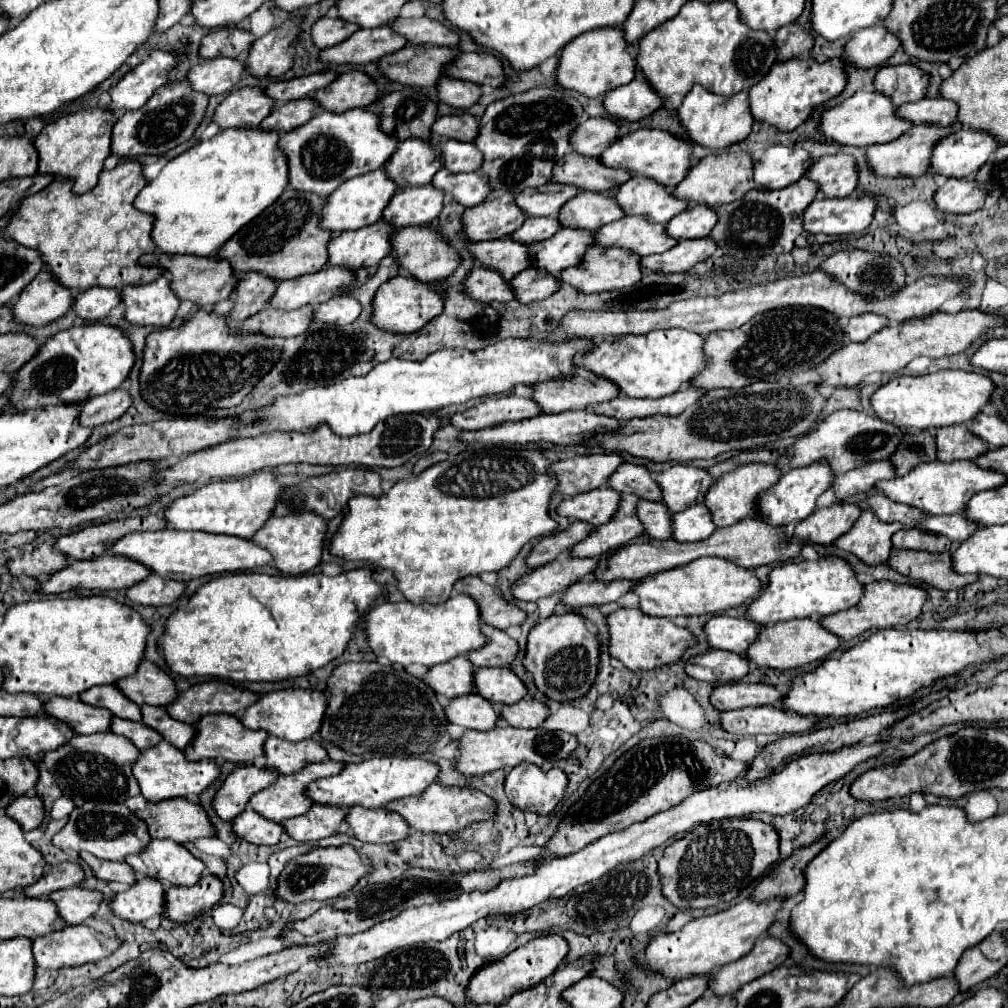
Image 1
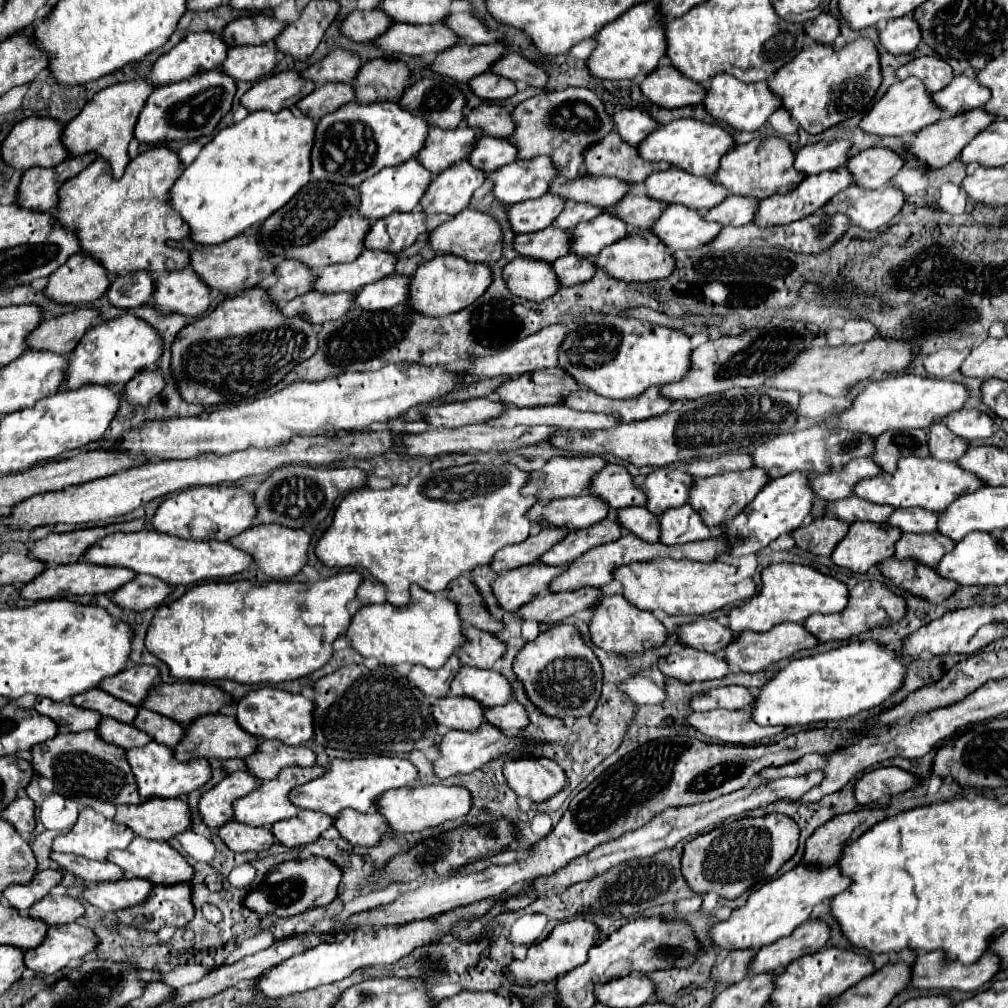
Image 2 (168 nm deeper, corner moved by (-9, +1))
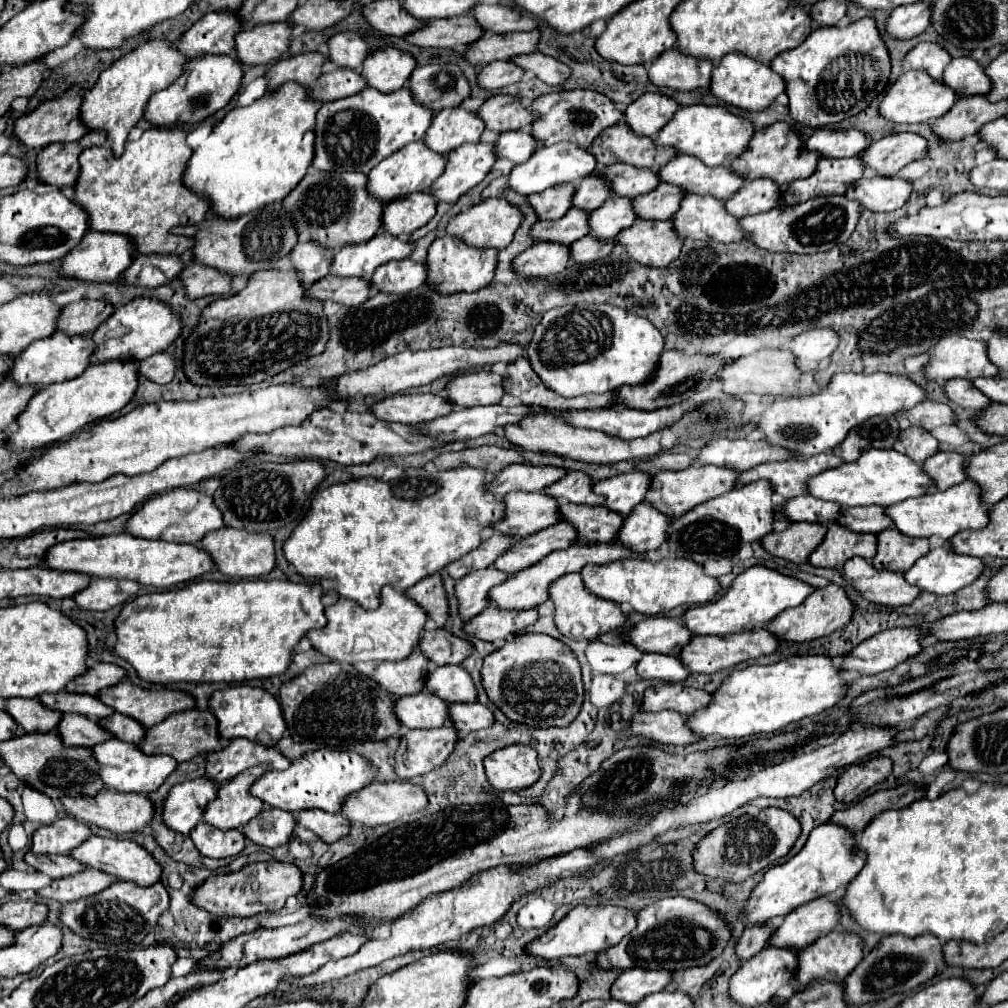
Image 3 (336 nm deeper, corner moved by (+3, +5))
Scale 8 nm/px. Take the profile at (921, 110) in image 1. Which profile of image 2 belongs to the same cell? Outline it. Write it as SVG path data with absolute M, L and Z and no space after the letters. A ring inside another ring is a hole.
M954 77L952 83L946 89L934 93L932 99L938 103L938 107L942 107L942 111L950 115L962 115L982 107L990 99L990 91L970 77Z

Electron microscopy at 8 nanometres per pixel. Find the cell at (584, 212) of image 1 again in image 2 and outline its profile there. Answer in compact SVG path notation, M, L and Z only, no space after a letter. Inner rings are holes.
M628 193L624 195L624 199L620 199L616 205L606 207L602 211L620 217L622 221L626 221L628 225L640 227L640 229L650 229L650 225L658 219L660 211L666 207L668 203L660 203L654 201L650 197L646 197L644 193Z

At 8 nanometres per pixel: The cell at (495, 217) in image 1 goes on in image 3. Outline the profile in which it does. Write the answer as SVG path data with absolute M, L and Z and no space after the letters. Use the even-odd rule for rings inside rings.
M564 183L556 187L548 187L542 193L530 195L530 203L540 215L540 219L560 219L564 213L572 207L572 197L574 197L574 185Z

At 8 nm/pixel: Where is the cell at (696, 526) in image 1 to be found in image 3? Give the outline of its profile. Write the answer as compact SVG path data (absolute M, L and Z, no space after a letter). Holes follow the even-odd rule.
M638 503L630 515L624 517L620 531L612 539L612 543L620 543L632 553L642 555L644 551L658 549L666 541L670 519L656 511L648 503Z

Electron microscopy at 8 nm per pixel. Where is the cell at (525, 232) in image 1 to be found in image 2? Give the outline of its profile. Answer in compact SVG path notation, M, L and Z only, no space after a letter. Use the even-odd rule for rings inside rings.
M568 203L562 209L562 215L558 215L558 219L554 219L552 227L558 229L574 229L578 223L582 221L590 221L594 217L598 217L602 213L602 209L588 205L588 203Z

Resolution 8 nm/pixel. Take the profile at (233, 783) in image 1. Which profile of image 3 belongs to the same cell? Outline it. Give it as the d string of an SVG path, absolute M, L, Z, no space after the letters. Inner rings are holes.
M204 777L174 785L164 799L164 825L176 833L188 835L194 829L194 825L202 819L202 811L206 803L214 799L216 789L218 787Z

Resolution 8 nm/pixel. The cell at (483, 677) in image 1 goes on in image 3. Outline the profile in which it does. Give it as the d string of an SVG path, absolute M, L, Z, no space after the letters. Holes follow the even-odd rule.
M460 665L430 667L424 691L438 695L446 703L474 703L476 687L470 675Z

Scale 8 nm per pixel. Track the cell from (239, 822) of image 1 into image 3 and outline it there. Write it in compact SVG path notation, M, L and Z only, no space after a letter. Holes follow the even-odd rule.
M198 823L194 831L190 831L190 839L204 857L212 857L212 859L238 855L244 849L244 841L246 841L238 829L218 831L206 823Z

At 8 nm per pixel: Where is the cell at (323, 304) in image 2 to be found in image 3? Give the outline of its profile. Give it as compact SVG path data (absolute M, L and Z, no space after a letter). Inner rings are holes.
M326 275L308 291L310 297L320 301L338 301L342 305L364 303L372 295L372 283L364 277L334 277Z

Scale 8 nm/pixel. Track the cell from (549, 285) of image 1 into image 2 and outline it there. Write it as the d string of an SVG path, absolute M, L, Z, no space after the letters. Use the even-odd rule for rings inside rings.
M564 255L562 259L556 259L552 263L552 269L560 281L560 287L570 287L588 281L594 273L596 267L592 265L590 259L578 259L576 255Z

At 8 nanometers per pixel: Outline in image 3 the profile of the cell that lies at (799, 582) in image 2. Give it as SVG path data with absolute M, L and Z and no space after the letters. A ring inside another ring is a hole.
M750 567L744 573L740 573L732 585L712 603L704 603L704 605L694 605L690 607L684 615L682 615L682 625L686 625L686 629L692 635L730 635L730 633L740 633L740 631L750 631L750 629L760 629L766 627L768 621L772 621L774 617L778 617L784 609L788 607L796 607L800 605L810 593L814 591L814 587L780 575L774 569L768 567Z

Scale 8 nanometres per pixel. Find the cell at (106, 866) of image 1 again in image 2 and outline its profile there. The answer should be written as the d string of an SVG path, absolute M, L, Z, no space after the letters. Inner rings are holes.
M52 853L50 855L54 861L58 861L66 871L76 873L80 879L88 881L98 881L98 883L108 883L124 877L124 871L116 867L114 863L100 863L92 859L82 859L78 855L70 853Z

